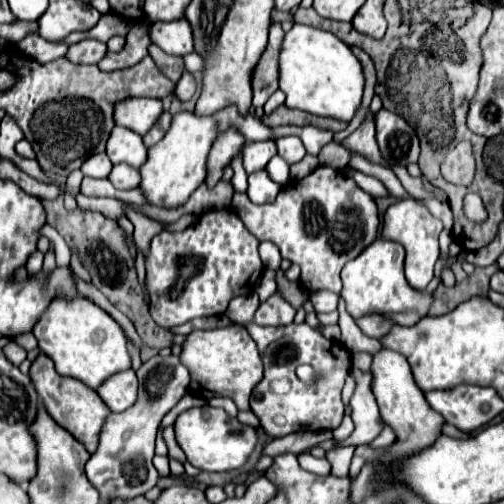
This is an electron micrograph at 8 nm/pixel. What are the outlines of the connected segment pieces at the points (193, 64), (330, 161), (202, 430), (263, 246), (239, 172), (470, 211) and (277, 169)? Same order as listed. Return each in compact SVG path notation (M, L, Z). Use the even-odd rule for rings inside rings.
M191 52L191 54L185 54L183 56L183 64L185 64L185 70L191 74L191 76L199 76L199 72L203 70L203 58L201 56L197 56L195 52Z
M331 142L321 148L317 158L319 158L319 164L327 164L327 166L333 166L337 170L347 168L351 162L349 150L345 150L341 144L331 144Z
M203 406L203 408L189 408L181 412L173 424L175 428L175 440L185 452L187 460L205 472L225 472L225 470L235 470L241 468L247 460L247 456L253 452L257 434L255 428L243 426L237 418L229 420L227 412L221 408L213 406Z
M261 242L259 244L259 256L263 260L264 268L275 271L280 268L282 257L279 248L273 242Z
M237 156L233 162L231 162L231 168L235 170L233 178L231 178L231 184L235 188L235 192L245 192L247 190L247 172L243 170L241 166L241 156Z
M468 194L464 199L463 212L471 222L483 222L487 218L487 210L478 195Z
M275 156L275 158L271 160L271 164L267 166L267 172L269 172L269 176L271 176L277 184L281 184L281 186L285 186L285 184L289 182L289 164L283 162L283 158L279 158L279 156Z

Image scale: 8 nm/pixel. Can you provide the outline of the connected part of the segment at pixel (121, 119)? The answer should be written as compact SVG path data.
M125 98L115 104L113 112L115 112L113 114L115 126L131 128L133 132L143 136L159 118L163 106L161 100L155 98Z

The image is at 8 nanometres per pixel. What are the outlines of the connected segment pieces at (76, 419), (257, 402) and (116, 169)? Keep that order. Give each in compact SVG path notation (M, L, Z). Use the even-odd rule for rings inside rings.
M39 354L29 370L31 382L43 402L43 406L47 408L47 412L51 414L51 418L63 426L65 430L69 430L79 442L83 442L87 446L87 450L93 454L97 448L97 438L99 438L99 428L103 426L105 416L109 414L109 408L103 404L103 400L99 398L99 394L95 390L91 390L89 386L85 386L83 382L69 378L69 376L59 376L55 372L53 362L45 356Z
M252 293L245 300L241 296L233 298L227 316L237 324L247 324L247 332L255 336L259 354L263 358L265 378L257 384L251 396L251 410L259 418L261 428L267 436L283 438L299 430L335 430L343 418L341 406L341 388L349 372L351 352L341 342L327 342L323 334L313 330L307 324L289 324L279 328L263 328L251 324L251 320L260 305L257 293ZM299 366L311 366L313 374L309 380L297 376Z
M117 164L113 166L111 174L107 176L111 180L111 184L117 188L117 190L131 190L131 188L137 188L139 186L139 172L127 164Z

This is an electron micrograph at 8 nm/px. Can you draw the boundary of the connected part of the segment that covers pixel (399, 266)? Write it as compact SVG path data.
M377 238L357 258L345 264L341 272L341 278L343 278L341 296L345 298L347 312L353 318L359 318L365 314L381 314L387 320L393 320L395 324L413 326L415 322L427 316L427 310L433 298L427 292L419 292L407 284L403 276L403 258L405 258L405 250L401 244Z

